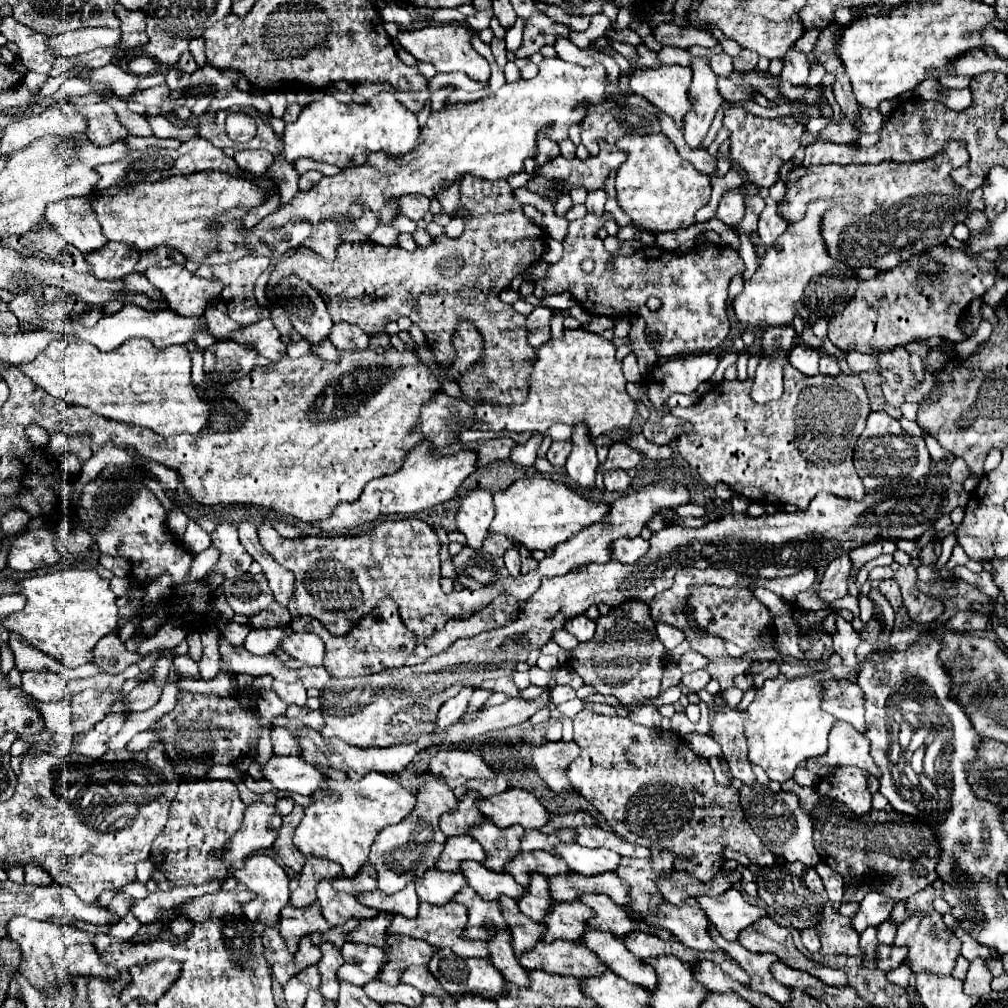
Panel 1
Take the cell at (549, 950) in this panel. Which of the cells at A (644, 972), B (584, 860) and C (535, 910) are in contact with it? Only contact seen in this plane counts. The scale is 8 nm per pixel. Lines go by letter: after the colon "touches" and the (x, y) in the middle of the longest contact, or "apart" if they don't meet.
A: touches (597, 956)
B: apart
C: apart

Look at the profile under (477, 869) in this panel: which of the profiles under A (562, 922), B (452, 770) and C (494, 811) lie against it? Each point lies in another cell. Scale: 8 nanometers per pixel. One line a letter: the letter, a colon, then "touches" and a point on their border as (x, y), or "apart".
A: apart
B: apart
C: apart

